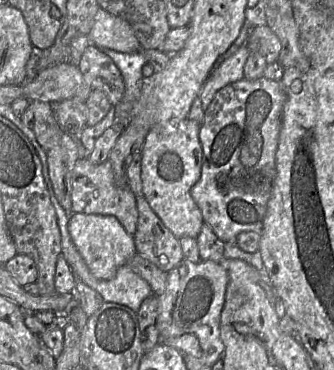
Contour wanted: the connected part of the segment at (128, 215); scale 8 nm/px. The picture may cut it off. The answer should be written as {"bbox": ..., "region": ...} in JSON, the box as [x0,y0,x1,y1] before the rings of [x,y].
{"bbox":[71,157,138,236],"region":[[[88,157],[79,158],[72,170],[71,196],[71,214],[84,213],[114,216],[124,227],[126,232],[134,236],[138,222],[136,196],[131,191],[128,183],[127,185],[117,184],[109,160],[96,165],[91,163]]]}

